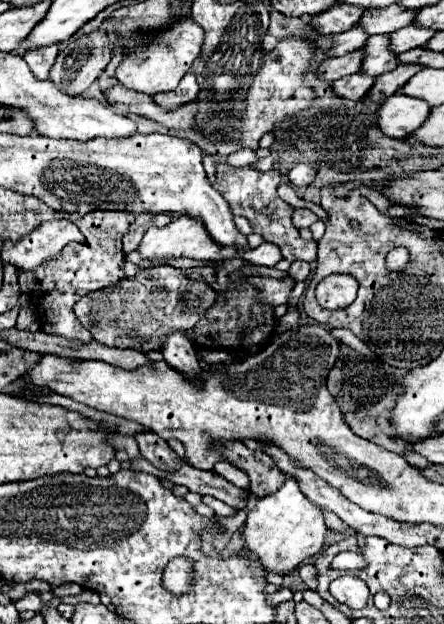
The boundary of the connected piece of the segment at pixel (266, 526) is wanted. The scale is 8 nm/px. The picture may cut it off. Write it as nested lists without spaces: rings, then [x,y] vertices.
[[[287,478],[285,484],[275,494],[259,498],[257,506],[247,512],[243,528],[243,538],[245,538],[243,550],[247,554],[253,552],[265,572],[275,572],[285,576],[295,568],[299,568],[305,558],[311,558],[321,552],[325,544],[325,534],[327,526],[321,510],[315,504],[311,504],[303,496],[303,492],[299,492],[295,480]]]

